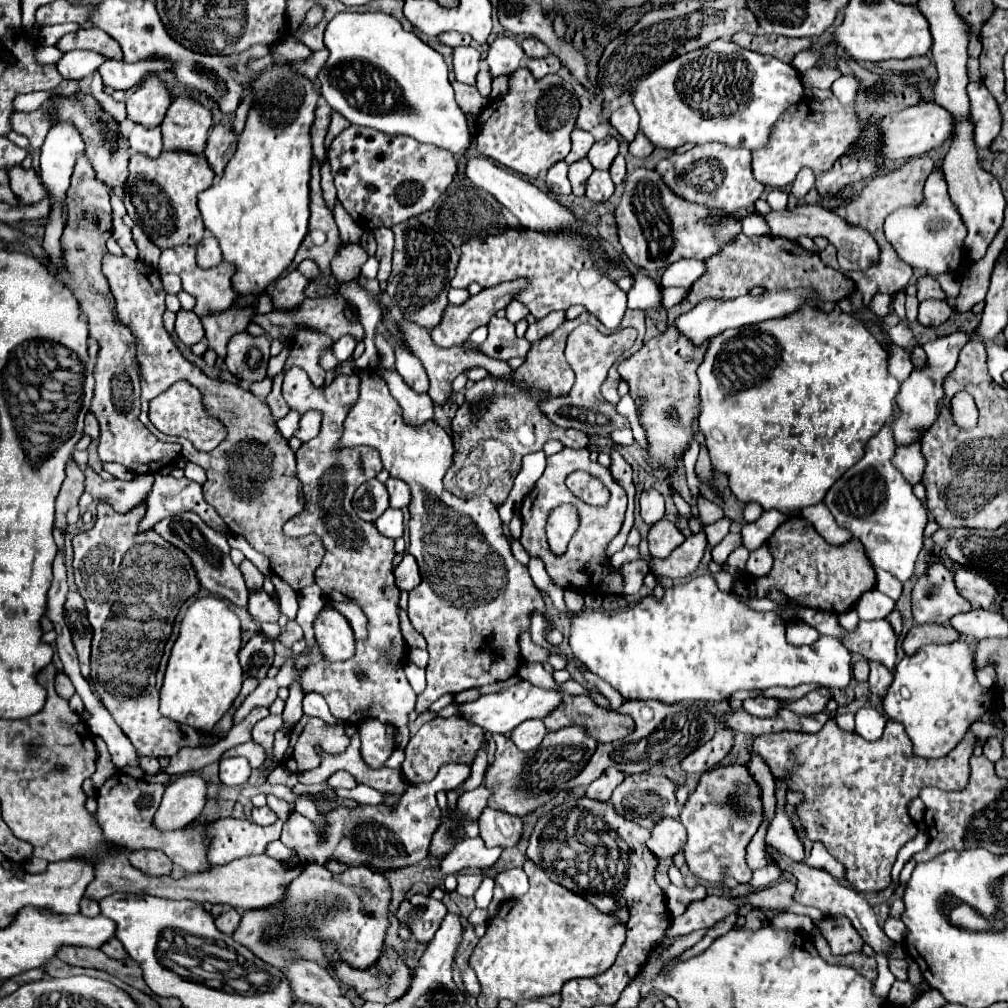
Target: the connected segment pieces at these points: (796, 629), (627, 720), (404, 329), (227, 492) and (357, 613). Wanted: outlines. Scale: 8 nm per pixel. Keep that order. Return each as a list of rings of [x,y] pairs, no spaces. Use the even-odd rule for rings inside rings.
[[[789,623],[787,625],[787,641],[791,645],[813,645],[819,639],[819,631],[807,623]]]
[[[563,695],[563,703],[543,719],[547,731],[567,725],[583,725],[599,743],[609,743],[627,737],[635,725],[629,715],[607,711],[591,701],[587,695]]]
[[[405,319],[399,323],[399,327],[401,327],[403,345],[409,349],[409,353],[413,353],[413,355],[423,363],[423,367],[425,367],[425,371],[427,371],[427,377],[429,377],[429,381],[431,381],[429,397],[438,405],[443,405],[443,403],[449,401],[449,397],[451,397],[451,393],[453,393],[453,387],[451,387],[453,379],[455,379],[457,375],[461,375],[461,373],[473,369],[473,367],[483,367],[483,369],[487,369],[487,373],[489,373],[491,377],[495,377],[495,379],[513,381],[513,373],[515,373],[515,371],[513,371],[513,369],[509,367],[509,363],[505,363],[505,361],[495,361],[495,359],[491,359],[491,357],[479,353],[477,349],[471,349],[467,343],[463,343],[461,347],[441,349],[441,347],[437,347],[437,345],[433,343],[433,339],[431,339],[431,335],[429,335],[427,329],[423,329],[423,327],[419,327],[419,325],[411,323],[411,321],[405,321]]]
[[[205,373],[203,385],[195,387],[201,391],[203,409],[211,415],[223,415],[221,421],[227,427],[227,437],[213,451],[203,453],[195,447],[187,447],[185,453],[183,449],[183,457],[207,473],[207,481],[203,485],[205,501],[215,507],[233,535],[245,537],[255,551],[267,555],[271,569],[295,591],[313,585],[315,569],[319,567],[325,549],[315,535],[287,537],[283,533],[287,519],[295,517],[303,509],[303,493],[295,477],[295,453],[281,437],[275,423],[271,423],[269,405],[237,383],[223,383],[207,377]],[[213,473],[225,475],[213,477]]]
[[[333,601],[331,605],[333,605],[343,617],[347,617],[347,621],[349,621],[349,625],[353,627],[353,633],[355,633],[357,639],[367,637],[367,617],[363,615],[363,611],[361,611],[359,605],[355,605],[355,603],[351,603],[351,601],[343,601],[343,603]]]

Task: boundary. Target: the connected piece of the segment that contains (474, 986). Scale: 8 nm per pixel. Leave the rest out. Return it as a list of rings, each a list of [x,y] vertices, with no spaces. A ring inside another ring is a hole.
[[[465,967],[463,969],[463,981],[465,981],[465,989],[471,997],[477,997],[479,995],[479,983],[477,983],[477,975],[471,967]]]

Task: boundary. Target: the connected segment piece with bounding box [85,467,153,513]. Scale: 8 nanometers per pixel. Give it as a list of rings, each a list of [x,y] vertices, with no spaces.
[[[87,467],[85,491],[97,501],[109,503],[117,513],[127,513],[137,505],[143,505],[153,485],[153,475],[137,475],[131,481],[103,481],[97,473]]]

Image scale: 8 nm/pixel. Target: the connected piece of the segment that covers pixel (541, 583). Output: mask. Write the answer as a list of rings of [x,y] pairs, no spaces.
[[[531,557],[531,561],[529,561],[527,567],[529,567],[529,573],[531,573],[533,583],[535,583],[541,591],[545,591],[545,593],[551,597],[555,609],[559,609],[559,611],[567,611],[567,607],[565,607],[565,603],[563,603],[563,599],[561,599],[561,587],[555,585],[555,583],[547,577],[545,563],[543,563],[539,557]]]

